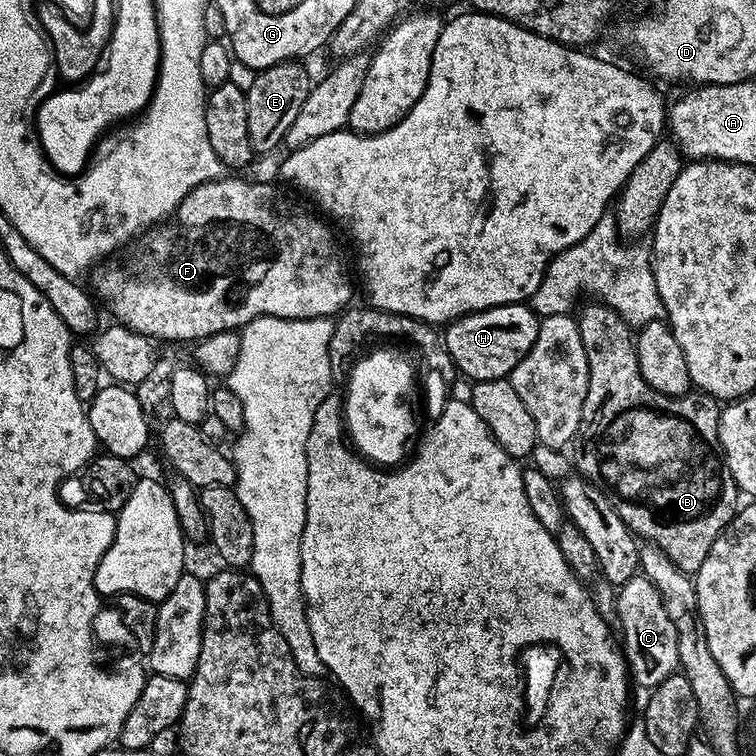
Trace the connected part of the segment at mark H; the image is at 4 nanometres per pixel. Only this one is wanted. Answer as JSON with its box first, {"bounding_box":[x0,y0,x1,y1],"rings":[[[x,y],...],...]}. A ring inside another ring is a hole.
{"bounding_box":[442,303,541,382],"rings":[[[527,303],[494,306],[459,316],[443,329],[442,343],[461,377],[469,376],[472,382],[502,380],[511,377],[514,366],[518,366],[530,346],[534,346],[540,321],[541,317]]]}

